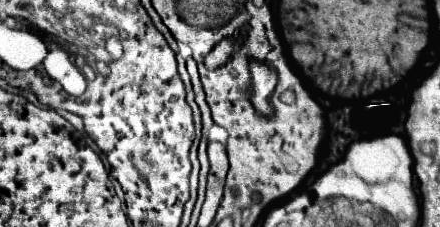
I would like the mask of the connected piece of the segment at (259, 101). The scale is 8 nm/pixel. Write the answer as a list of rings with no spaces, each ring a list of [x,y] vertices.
[[[253,63],[251,65],[251,77],[253,77],[253,95],[251,101],[255,105],[255,109],[261,115],[271,115],[271,105],[269,105],[269,95],[275,89],[277,83],[277,75],[275,71],[271,71],[269,67],[261,67],[261,63]]]

